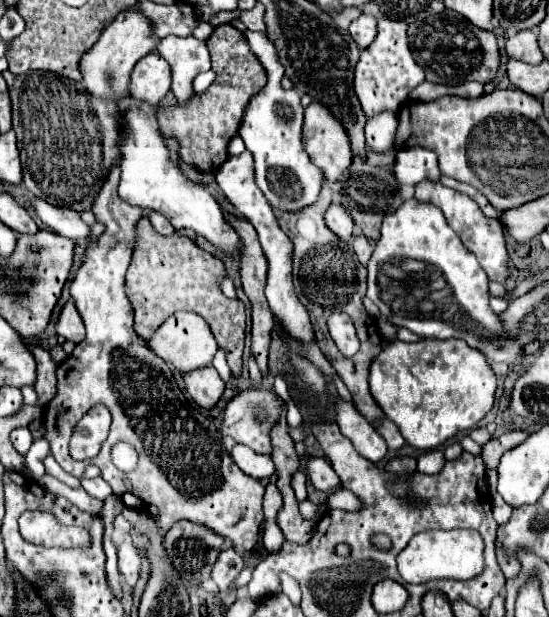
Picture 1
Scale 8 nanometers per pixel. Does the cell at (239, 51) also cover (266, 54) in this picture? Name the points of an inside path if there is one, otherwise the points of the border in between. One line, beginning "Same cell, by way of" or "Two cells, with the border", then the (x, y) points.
Two cells, with the border (239, 131), (249, 100), (255, 94), (258, 94), (267, 83), (265, 69), (257, 60), (257, 57), (254, 57), (244, 33)

